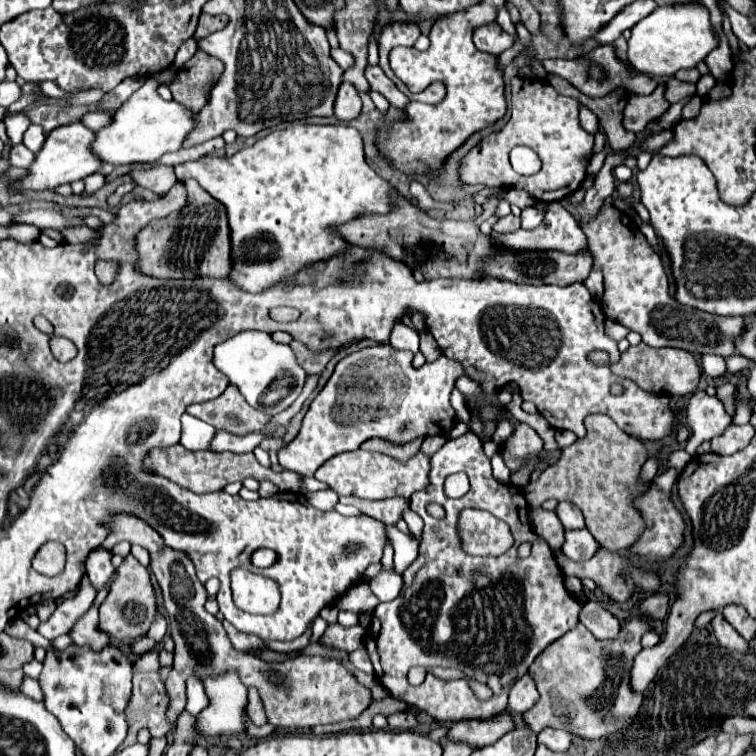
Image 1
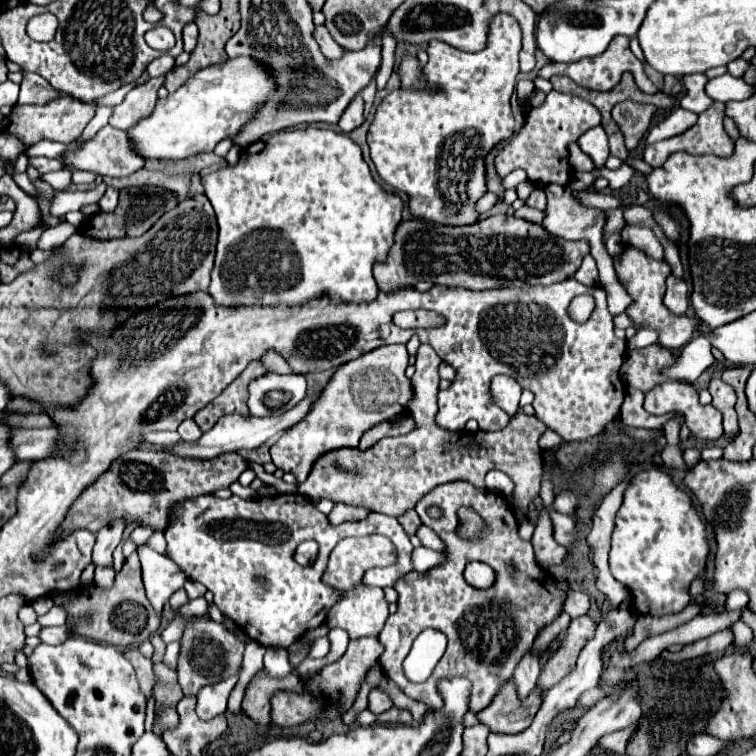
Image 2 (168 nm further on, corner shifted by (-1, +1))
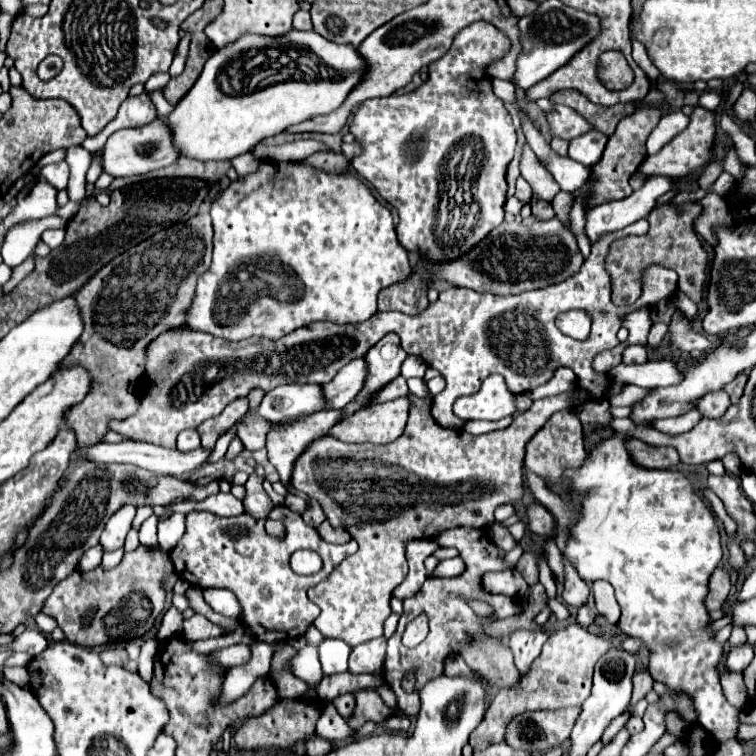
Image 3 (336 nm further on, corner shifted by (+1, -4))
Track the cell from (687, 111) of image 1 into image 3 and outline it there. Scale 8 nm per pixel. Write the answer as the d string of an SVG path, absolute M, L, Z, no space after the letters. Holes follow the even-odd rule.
M680 110L676 112L670 112L666 116L662 116L662 120L658 122L658 126L652 130L648 142L646 142L646 148L648 148L648 154L656 154L664 144L668 144L676 134L680 134L686 126L688 126L688 116L682 114Z

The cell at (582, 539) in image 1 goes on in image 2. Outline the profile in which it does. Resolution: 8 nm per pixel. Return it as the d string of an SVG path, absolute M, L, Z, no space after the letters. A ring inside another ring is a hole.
M550 509L550 519L552 519L552 527L554 527L554 539L564 545L564 547L570 547L578 541L576 533L576 523L572 521L570 515L564 515L564 513L558 513L554 509Z

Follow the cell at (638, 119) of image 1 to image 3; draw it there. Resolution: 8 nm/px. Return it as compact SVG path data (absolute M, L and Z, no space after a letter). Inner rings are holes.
M640 108L634 114L630 114L618 122L616 132L612 134L612 138L606 144L602 160L592 166L594 184L590 186L588 206L596 206L602 202L610 202L610 200L620 200L632 192L628 180L638 170L642 160L646 158L646 138L656 128L660 118L662 118L662 112L658 108Z

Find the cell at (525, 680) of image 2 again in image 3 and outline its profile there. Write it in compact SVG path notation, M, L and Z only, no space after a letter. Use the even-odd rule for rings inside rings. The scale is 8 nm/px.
M518 630L510 634L510 650L514 652L514 666L520 674L526 674L526 670L530 670L530 664L540 656L542 644L548 640L548 636L550 634L546 630Z

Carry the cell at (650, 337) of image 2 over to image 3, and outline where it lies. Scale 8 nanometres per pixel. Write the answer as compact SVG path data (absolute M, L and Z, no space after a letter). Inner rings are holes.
M652 324L652 328L650 328L650 338L648 338L648 344L646 344L646 346L656 348L656 346L662 342L662 338L664 338L666 332L668 332L668 326L666 326L666 324Z

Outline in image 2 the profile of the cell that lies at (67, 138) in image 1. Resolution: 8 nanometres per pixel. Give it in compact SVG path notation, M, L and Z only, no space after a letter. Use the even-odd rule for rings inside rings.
M106 125L100 133L82 145L76 153L66 153L62 159L66 169L94 171L106 177L126 177L144 167L144 157L140 157L132 145L126 131Z

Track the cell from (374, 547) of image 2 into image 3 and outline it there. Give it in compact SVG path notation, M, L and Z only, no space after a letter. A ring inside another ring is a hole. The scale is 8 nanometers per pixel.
M572 392L542 398L530 410L516 414L512 424L504 430L472 436L462 430L442 428L430 414L430 400L420 400L410 394L410 416L404 434L390 444L344 444L332 436L320 438L308 446L298 458L292 472L292 486L310 498L318 500L332 526L344 526L358 542L358 552L344 558L332 574L308 590L308 598L320 606L320 616L314 626L324 638L340 638L348 646L374 640L384 634L384 620L392 614L392 590L406 578L404 544L412 538L434 538L438 532L456 526L486 528L494 522L494 510L500 504L514 504L524 496L524 456L526 442L546 424L546 420L568 406L572 406Z

